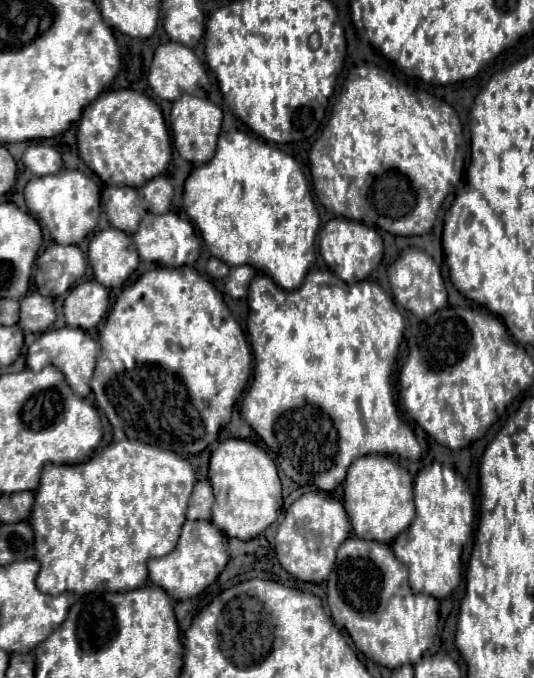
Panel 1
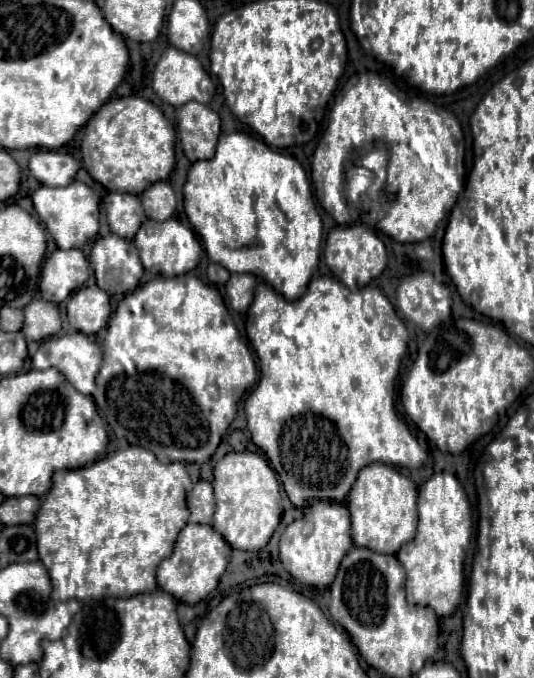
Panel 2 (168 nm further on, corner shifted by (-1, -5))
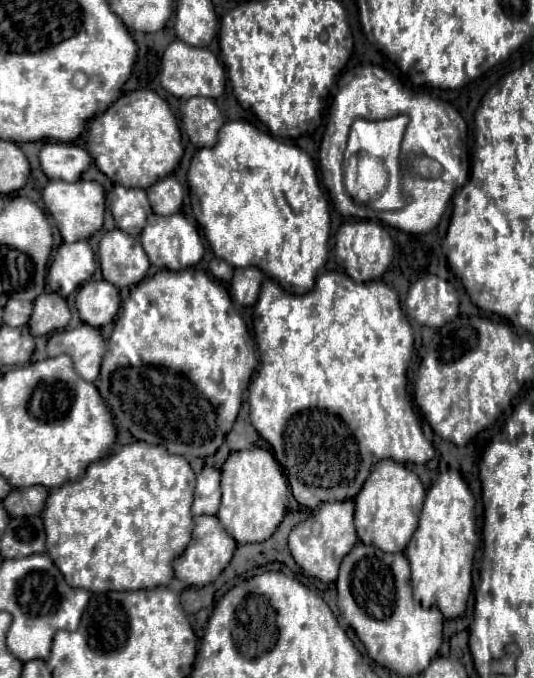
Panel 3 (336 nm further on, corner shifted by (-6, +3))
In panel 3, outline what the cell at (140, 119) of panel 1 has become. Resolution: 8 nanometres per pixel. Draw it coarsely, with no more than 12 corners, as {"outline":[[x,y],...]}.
{"outline":[[130,91],[94,117],[88,151],[148,189],[184,155],[168,103]]}

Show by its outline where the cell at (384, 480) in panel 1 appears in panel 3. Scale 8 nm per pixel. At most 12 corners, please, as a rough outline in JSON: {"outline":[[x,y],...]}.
{"outline":[[380,461],[354,499],[360,541],[402,553],[426,489]]}

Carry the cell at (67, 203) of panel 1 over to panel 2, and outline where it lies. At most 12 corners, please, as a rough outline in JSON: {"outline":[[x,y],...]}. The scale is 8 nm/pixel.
{"outline":[[85,183],[41,185],[33,205],[59,249],[99,233],[99,195]]}

